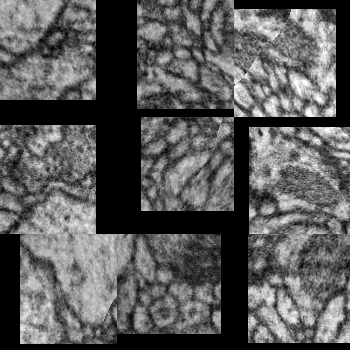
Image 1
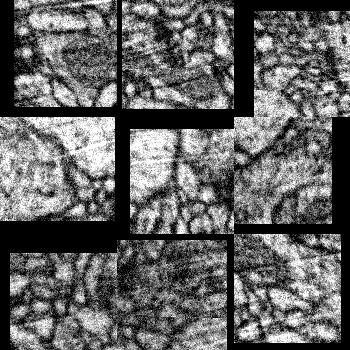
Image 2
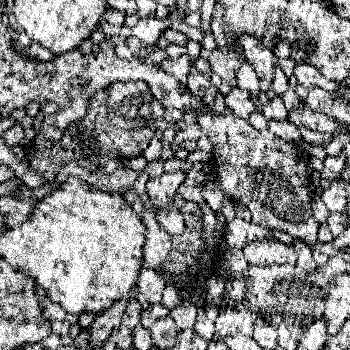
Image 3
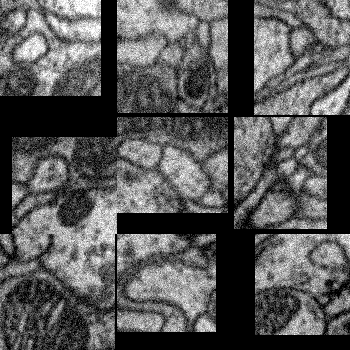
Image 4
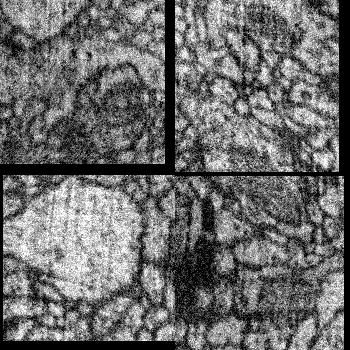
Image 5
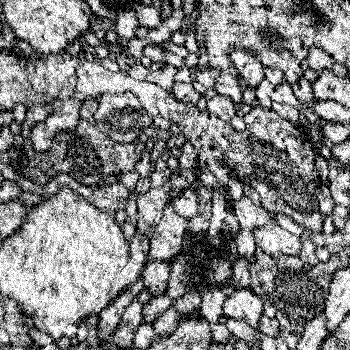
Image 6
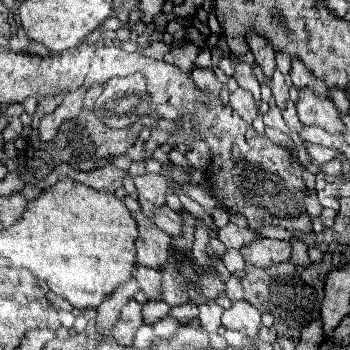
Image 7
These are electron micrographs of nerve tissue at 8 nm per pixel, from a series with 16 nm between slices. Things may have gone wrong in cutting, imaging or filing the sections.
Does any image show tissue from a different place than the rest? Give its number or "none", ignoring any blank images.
4

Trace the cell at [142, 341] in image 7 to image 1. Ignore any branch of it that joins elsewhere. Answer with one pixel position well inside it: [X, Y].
[142, 324]

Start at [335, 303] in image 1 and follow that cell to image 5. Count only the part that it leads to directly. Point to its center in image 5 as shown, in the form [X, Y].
[306, 331]

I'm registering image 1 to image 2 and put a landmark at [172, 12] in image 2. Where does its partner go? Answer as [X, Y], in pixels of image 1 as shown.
[337, 146]

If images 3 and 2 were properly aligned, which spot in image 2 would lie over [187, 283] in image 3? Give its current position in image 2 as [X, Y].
[224, 180]

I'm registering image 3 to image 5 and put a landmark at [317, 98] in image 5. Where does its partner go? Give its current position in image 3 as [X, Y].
[333, 104]

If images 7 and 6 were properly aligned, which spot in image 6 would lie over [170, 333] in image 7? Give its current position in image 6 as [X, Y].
[170, 328]

